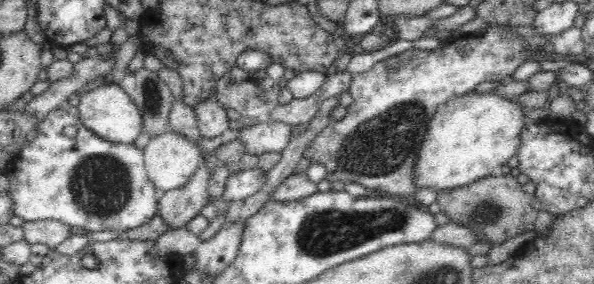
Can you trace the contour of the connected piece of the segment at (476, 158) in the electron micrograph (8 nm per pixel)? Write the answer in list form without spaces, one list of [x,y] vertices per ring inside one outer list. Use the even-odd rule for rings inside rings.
[[[470,91],[450,97],[427,123],[413,172],[417,188],[432,186],[437,191],[460,188],[506,165],[522,144],[527,111],[517,98],[498,95],[495,91]]]

